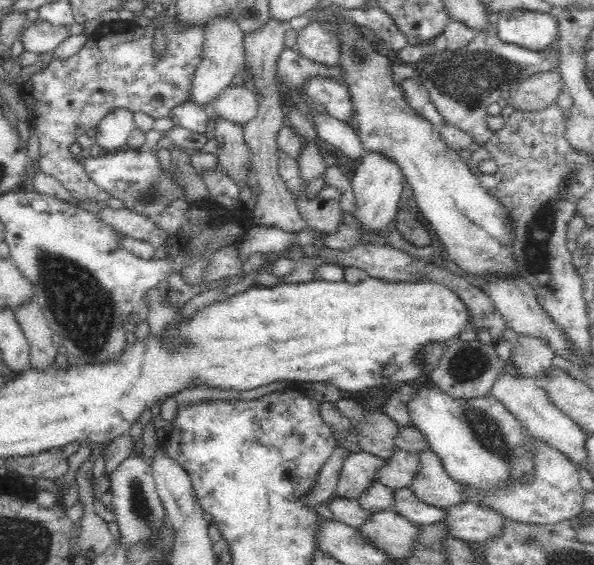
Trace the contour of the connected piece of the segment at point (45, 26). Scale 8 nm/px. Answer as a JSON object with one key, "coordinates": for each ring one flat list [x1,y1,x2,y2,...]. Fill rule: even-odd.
{"coordinates":[[37,19,22,28,18,37,24,51,43,54,52,51,69,36,69,28,57,27]]}

